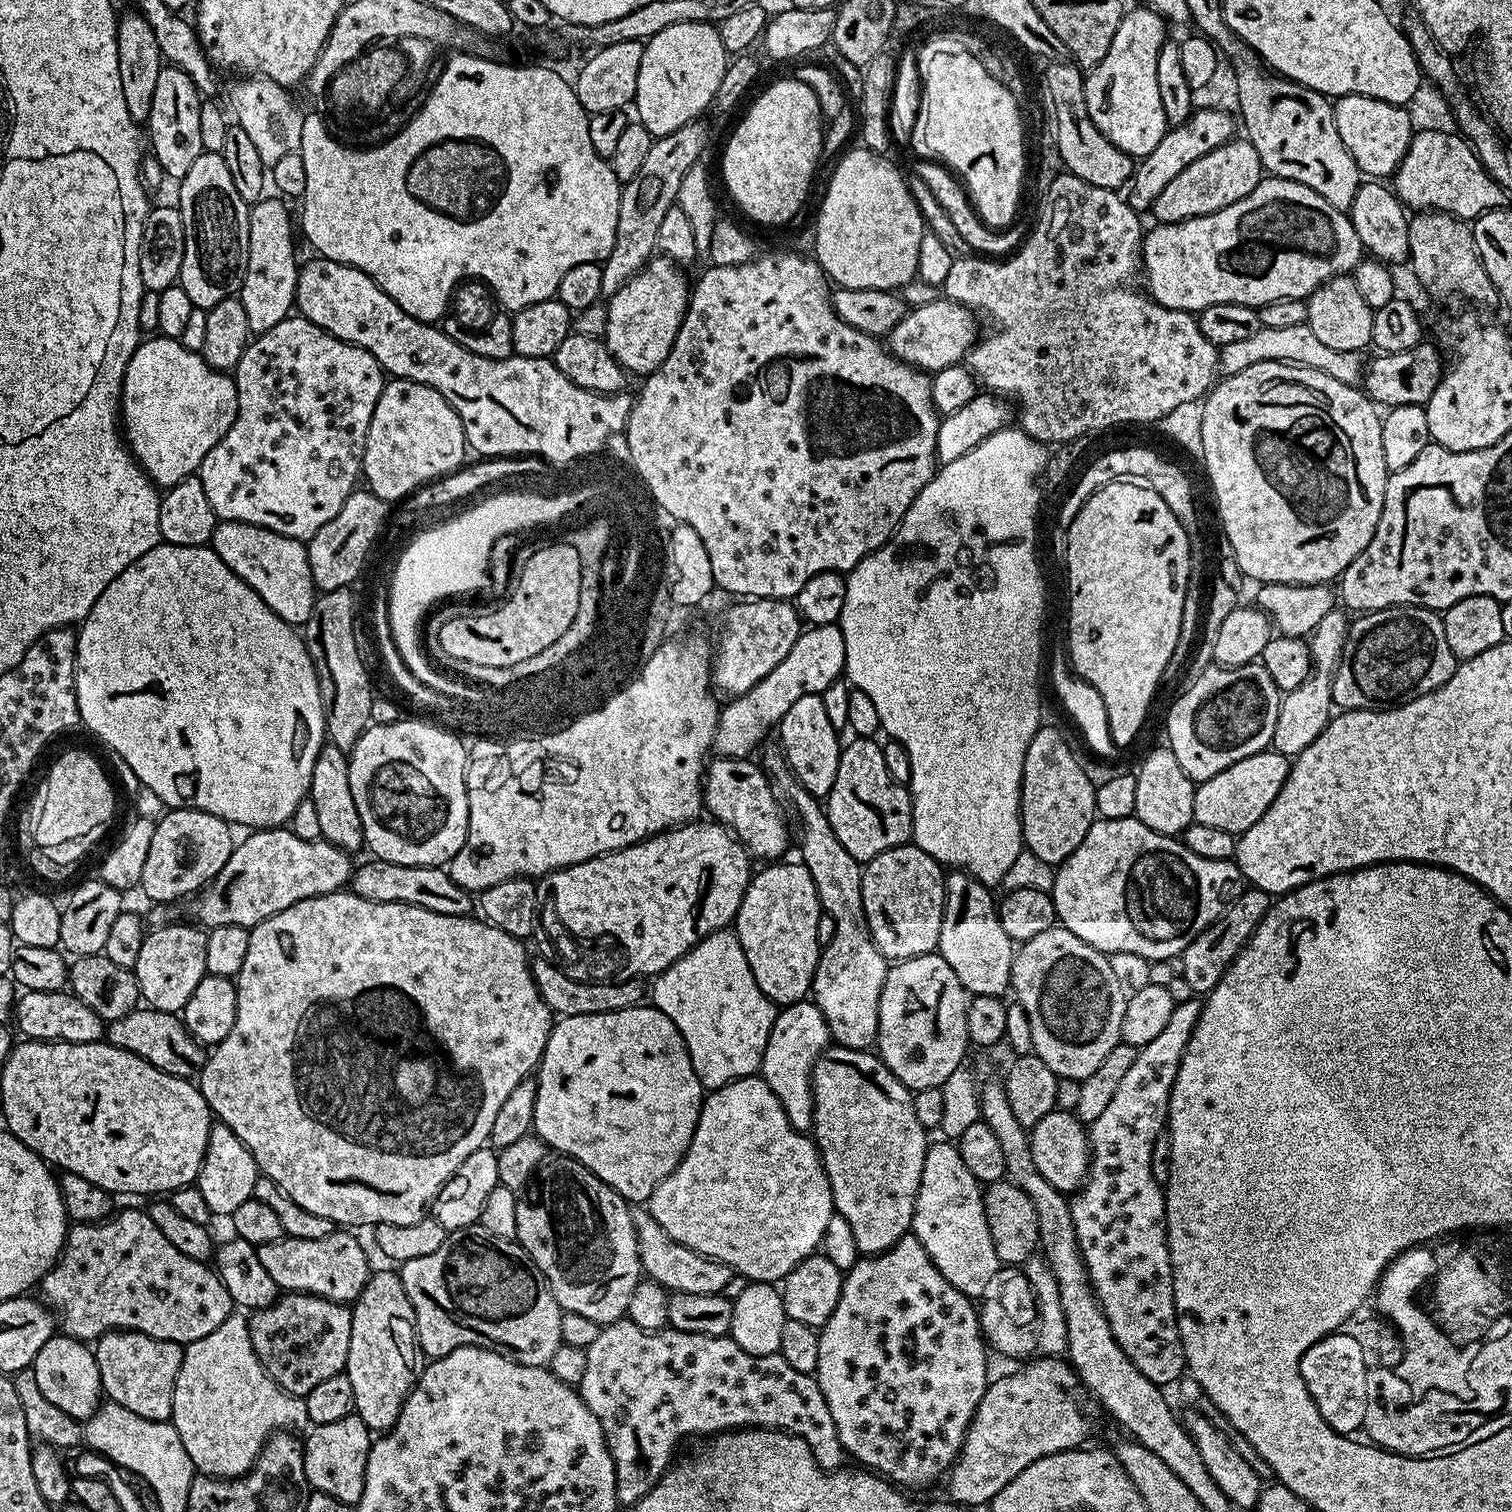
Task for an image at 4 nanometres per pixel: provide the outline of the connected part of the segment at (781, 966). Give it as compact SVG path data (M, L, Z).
M769 863L761 872L759 869L753 875L734 921L734 931L742 942L742 950L746 954L746 962L750 962L750 970L754 974L754 982L758 982L758 990L762 990L762 994L766 994L766 998L770 998L777 1006L793 1004L811 993L812 979L820 961L822 947L818 940L818 920L822 909L814 878L810 878L810 870L806 870L804 863L784 863Z

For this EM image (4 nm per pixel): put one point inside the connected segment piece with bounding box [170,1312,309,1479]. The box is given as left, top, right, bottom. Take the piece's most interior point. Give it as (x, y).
(226, 1407)

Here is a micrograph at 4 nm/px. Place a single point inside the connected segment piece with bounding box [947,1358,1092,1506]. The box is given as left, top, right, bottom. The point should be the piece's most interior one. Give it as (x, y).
(1035, 1412)

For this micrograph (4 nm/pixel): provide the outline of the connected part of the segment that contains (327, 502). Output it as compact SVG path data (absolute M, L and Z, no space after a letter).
M292 314L249 343L236 363L234 379L236 417L198 469L206 498L221 521L246 522L307 542L342 510L342 502L361 479L366 434L386 373L366 349L314 326L305 316Z

